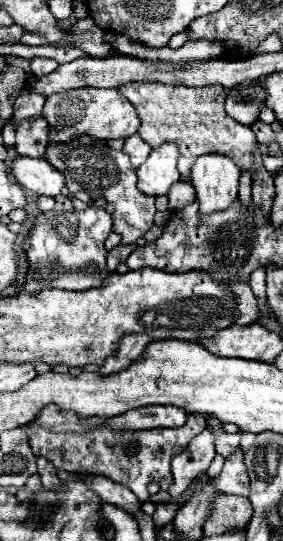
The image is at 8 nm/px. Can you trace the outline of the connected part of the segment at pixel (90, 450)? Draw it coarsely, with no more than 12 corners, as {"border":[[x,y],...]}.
{"border":[[207,428],[29,432],[57,470],[105,476],[149,500],[171,486],[171,456]]}

